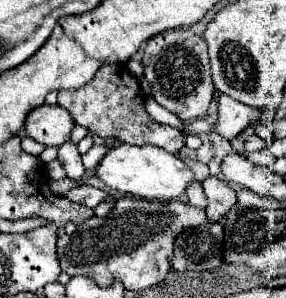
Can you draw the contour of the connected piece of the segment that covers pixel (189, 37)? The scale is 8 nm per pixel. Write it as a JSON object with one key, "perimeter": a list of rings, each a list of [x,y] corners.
{"perimeter":[[[169,30],[147,40],[143,56],[144,78],[151,84],[157,104],[185,120],[201,118],[213,100],[213,80],[207,56],[207,42],[191,30]]]}

